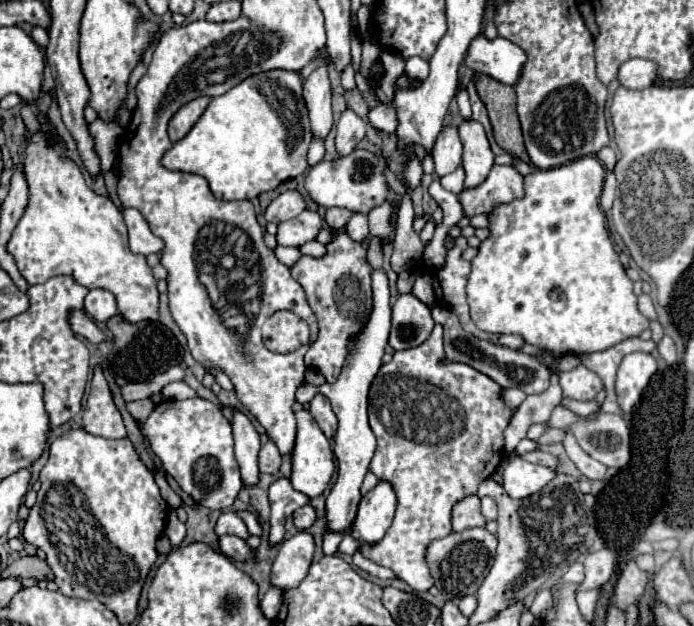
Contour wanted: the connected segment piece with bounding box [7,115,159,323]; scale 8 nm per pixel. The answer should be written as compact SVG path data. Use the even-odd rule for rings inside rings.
M39 115L39 117L43 123L41 131L33 137L27 137L27 155L23 159L27 183L29 183L29 205L27 205L23 219L19 221L19 225L15 227L15 231L11 235L7 251L11 251L21 275L31 285L45 283L49 277L55 277L55 275L71 275L71 277L75 277L77 283L85 285L87 289L101 287L101 289L111 291L115 295L119 315L127 323L139 323L145 319L157 321L159 319L157 281L153 277L151 267L147 265L145 255L135 255L127 247L127 227L123 223L121 211L113 205L113 201L109 197L97 195L93 189L87 187L87 183L81 175L81 169L73 161L63 157L65 147L57 135L53 135L55 147L45 147L45 133L53 131L53 125L49 123L47 117L43 117L43 115Z

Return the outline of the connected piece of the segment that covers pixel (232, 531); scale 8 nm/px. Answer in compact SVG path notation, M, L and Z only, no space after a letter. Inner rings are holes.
M233 511L221 513L221 517L217 519L217 525L215 525L215 533L217 535L237 535L241 539L249 539L251 537L247 527L245 527L245 523Z

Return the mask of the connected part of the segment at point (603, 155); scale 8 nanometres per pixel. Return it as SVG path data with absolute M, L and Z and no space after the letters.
M603 147L603 149L597 153L597 159L605 165L607 171L613 171L613 167L615 167L615 163L617 163L617 157L615 157L615 153L613 153L611 147Z

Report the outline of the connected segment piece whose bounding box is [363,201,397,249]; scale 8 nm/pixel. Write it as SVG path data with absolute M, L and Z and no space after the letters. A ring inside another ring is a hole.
M385 201L383 205L379 205L379 207L375 207L371 211L371 233L369 233L367 239L363 239L363 247L365 249L369 249L369 241L373 237L379 237L383 245L391 241L391 235L393 235L391 219L393 219L395 211L397 211L397 207L395 207L393 201Z

